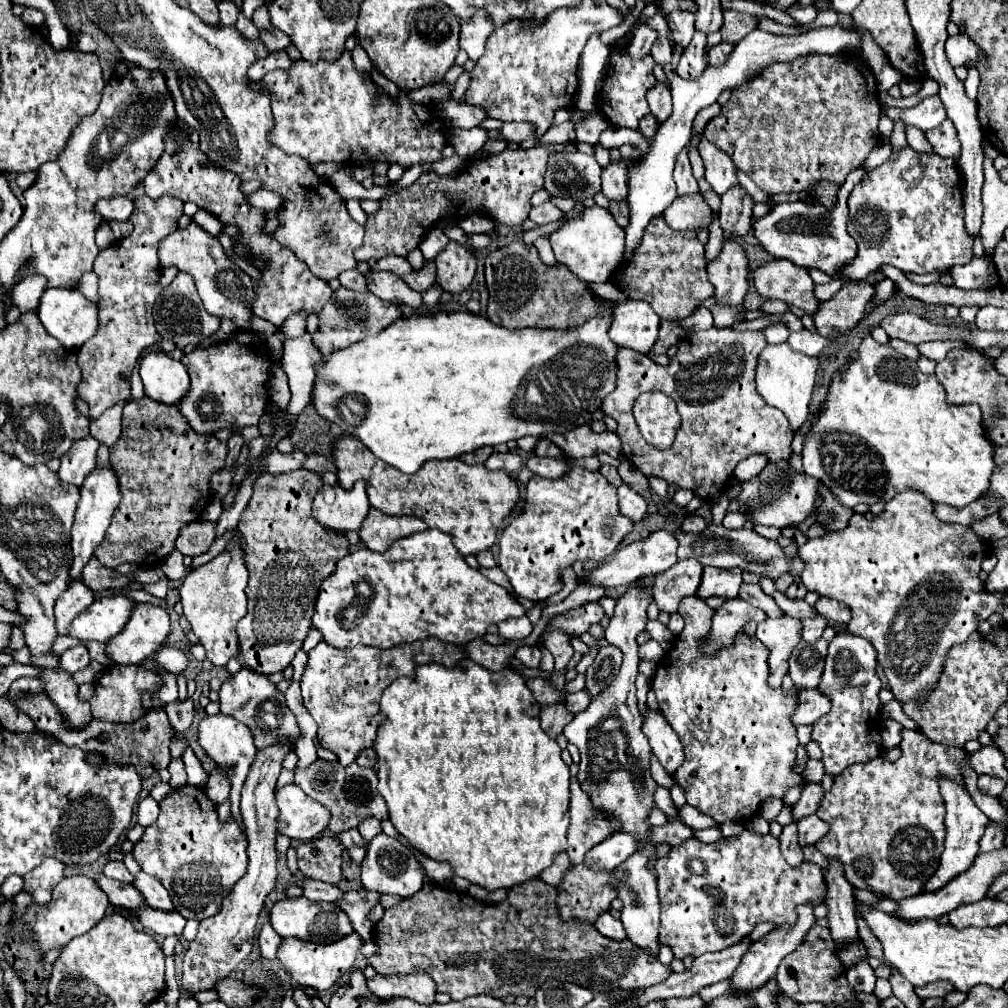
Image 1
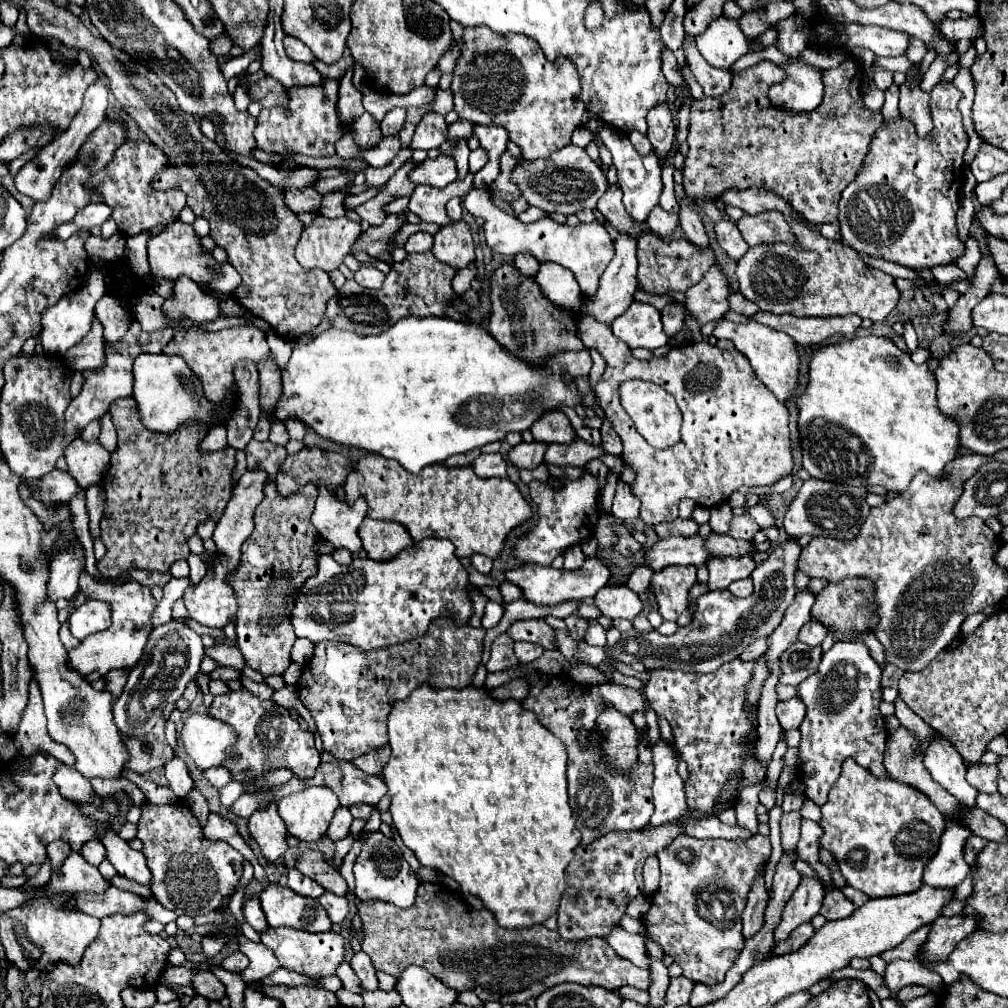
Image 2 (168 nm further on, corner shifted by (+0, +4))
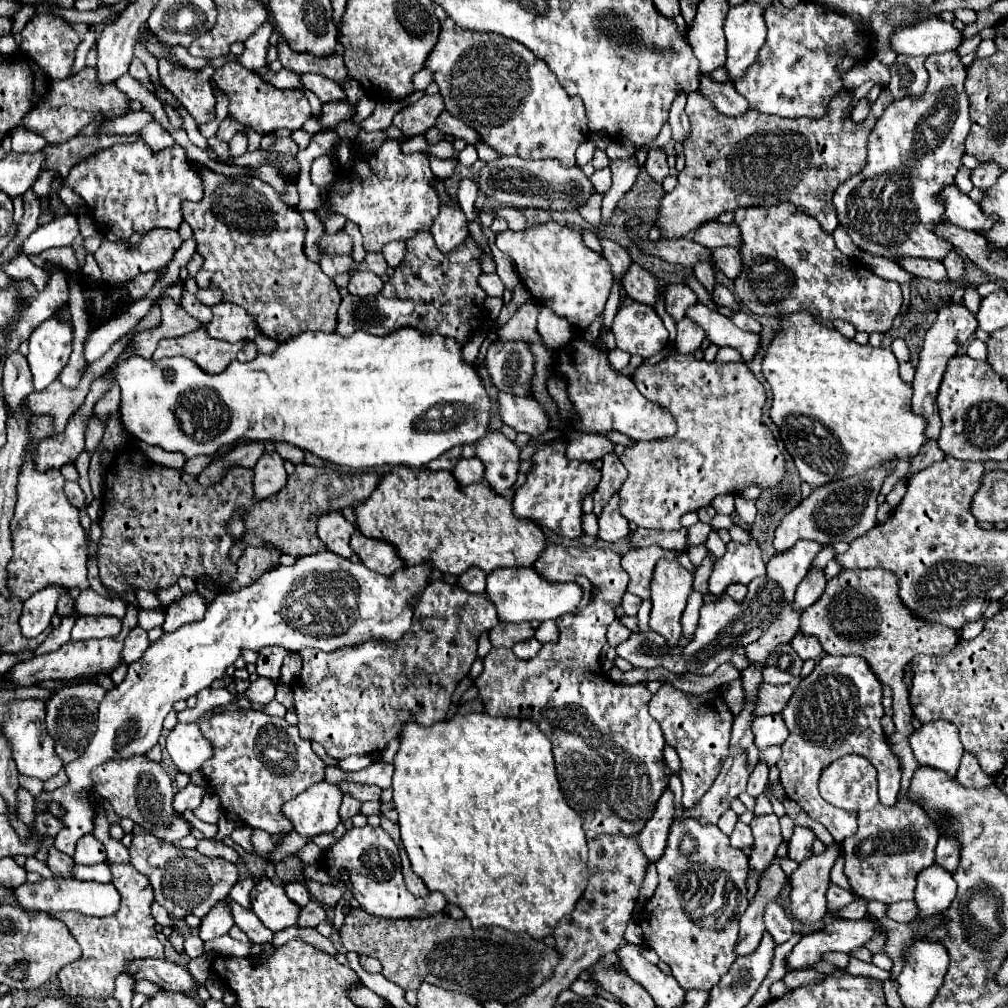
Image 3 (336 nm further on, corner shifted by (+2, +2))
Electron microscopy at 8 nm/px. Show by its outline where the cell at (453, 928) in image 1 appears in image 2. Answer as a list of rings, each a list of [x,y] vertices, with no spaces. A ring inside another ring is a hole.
[[[420,883],[418,887],[418,897],[416,897],[416,903],[408,909],[402,909],[402,907],[396,907],[394,903],[386,903],[386,901],[380,901],[380,899],[370,899],[370,901],[362,901],[358,905],[358,915],[362,919],[362,925],[364,925],[364,941],[362,941],[362,951],[370,955],[372,959],[372,965],[376,971],[384,971],[384,973],[390,973],[390,975],[400,975],[400,971],[408,965],[422,965],[424,969],[428,969],[436,979],[440,979],[446,987],[454,989],[454,991],[472,991],[476,993],[484,1003],[486,1001],[500,1001],[502,1005],[504,1003],[526,1003],[528,999],[532,997],[538,997],[540,993],[544,993],[548,987],[554,987],[558,983],[580,983],[580,985],[598,985],[598,987],[604,987],[608,991],[616,991],[620,989],[622,985],[632,985],[636,989],[648,989],[650,987],[650,971],[648,969],[642,969],[642,967],[636,967],[632,961],[620,957],[610,945],[606,939],[602,937],[590,937],[590,939],[584,939],[584,941],[564,941],[560,937],[558,931],[550,931],[546,929],[544,925],[532,925],[532,927],[526,927],[526,929],[506,929],[506,927],[500,927],[496,925],[496,917],[492,915],[492,911],[488,909],[482,909],[482,911],[476,911],[472,909],[464,899],[458,897],[460,893],[454,893],[454,891],[444,891],[442,885],[438,883]]]

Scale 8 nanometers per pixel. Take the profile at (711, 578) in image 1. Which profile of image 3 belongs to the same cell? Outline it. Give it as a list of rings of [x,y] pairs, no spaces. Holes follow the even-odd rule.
[[[756,539],[748,543],[730,541],[726,547],[726,555],[716,561],[710,575],[710,593],[714,595],[722,595],[724,589],[732,583],[748,585],[752,579],[766,573],[766,563]]]

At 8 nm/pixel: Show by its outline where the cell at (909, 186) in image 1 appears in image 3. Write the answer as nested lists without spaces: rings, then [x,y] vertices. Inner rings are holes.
[[[950,51],[942,55],[930,55],[926,59],[926,69],[930,75],[926,91],[918,97],[894,99],[886,107],[884,115],[878,119],[868,139],[868,165],[858,175],[844,181],[834,193],[838,221],[848,231],[850,239],[862,251],[870,251],[888,259],[900,259],[910,255],[942,261],[946,253],[952,251],[950,243],[934,233],[934,225],[944,221],[944,209],[942,203],[936,201],[936,193],[940,193],[942,187],[954,183],[954,175],[962,165],[964,139],[970,131],[968,95],[964,89],[966,67],[962,65],[958,53]]]

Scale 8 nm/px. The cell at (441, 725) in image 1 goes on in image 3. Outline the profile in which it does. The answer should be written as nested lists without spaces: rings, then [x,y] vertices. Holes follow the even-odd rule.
[[[470,713],[470,715],[454,715],[450,721],[442,721],[432,727],[416,725],[414,721],[404,725],[400,749],[394,757],[394,803],[396,811],[400,815],[400,837],[408,851],[408,857],[412,861],[412,869],[422,877],[428,891],[440,891],[444,893],[446,901],[450,905],[456,905],[464,911],[464,915],[470,919],[474,927],[478,925],[500,925],[506,931],[512,933],[528,933],[532,939],[544,939],[548,935],[554,935],[556,923],[568,915],[578,897],[582,897],[582,891],[588,883],[588,845],[586,835],[582,829],[584,819],[566,803],[560,783],[556,779],[554,769],[554,757],[550,749],[550,741],[544,737],[544,733],[538,729],[534,721],[526,719],[506,719],[506,717],[490,717],[488,713]]]

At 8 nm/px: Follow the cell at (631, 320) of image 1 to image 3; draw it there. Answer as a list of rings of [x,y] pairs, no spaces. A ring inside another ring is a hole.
[[[644,303],[622,305],[614,319],[612,331],[616,335],[618,349],[644,359],[660,353],[668,345],[668,331],[662,319],[654,307]]]

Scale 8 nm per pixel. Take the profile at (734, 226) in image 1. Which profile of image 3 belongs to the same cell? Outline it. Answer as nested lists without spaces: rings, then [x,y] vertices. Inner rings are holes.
[[[718,247],[712,251],[714,255],[714,265],[720,273],[724,273],[730,281],[734,281],[740,271],[742,271],[742,257],[738,253],[738,249],[734,247]]]

